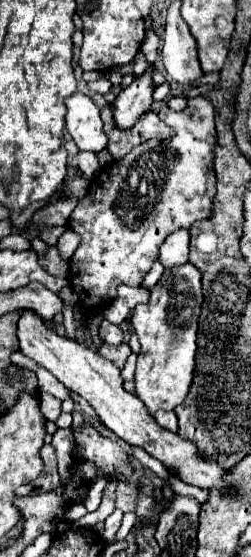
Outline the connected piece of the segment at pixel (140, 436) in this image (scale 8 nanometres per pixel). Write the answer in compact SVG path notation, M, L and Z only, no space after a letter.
M23 309L19 311L21 317L17 321L17 337L19 337L19 349L23 355L35 359L41 367L51 371L67 389L89 401L89 405L97 411L101 421L123 441L129 445L143 447L149 455L159 459L165 467L173 467L179 475L181 481L201 487L201 489L211 489L211 487L221 487L221 477L223 469L215 461L201 459L195 443L181 439L177 433L171 433L163 427L157 425L155 417L147 413L147 407L143 401L135 399L123 389L123 379L119 375L119 369L101 357L97 351L71 341L67 337L61 337L55 329L51 329L43 317L39 317L35 311Z

